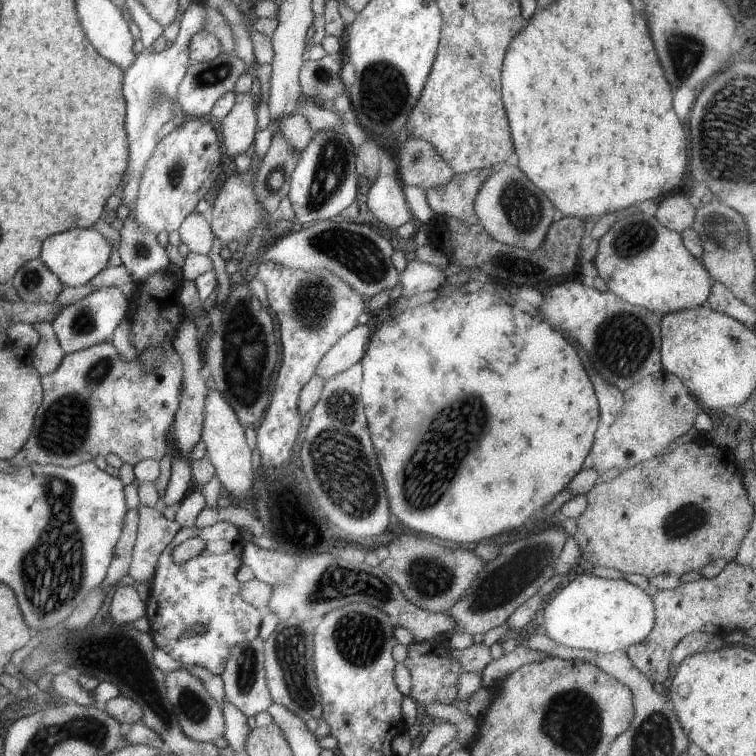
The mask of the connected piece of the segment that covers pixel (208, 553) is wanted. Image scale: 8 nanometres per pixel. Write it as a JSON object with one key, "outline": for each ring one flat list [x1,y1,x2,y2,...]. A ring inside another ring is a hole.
{"outline":[[215,522,209,527,199,529,194,525,191,527,181,527,173,536,168,546,161,550,154,572,150,580,150,590,145,604,145,617,149,621,149,634,157,649,165,652,173,661,179,662,183,667,199,666,207,673,220,676,223,673,223,666,228,656,231,645,237,644,241,640,251,640,257,637,262,611,252,608,249,604,241,601,238,594,240,583,235,579,235,575,242,564,242,549,245,540,241,538,239,530,229,522],[198,536,205,543,205,548,198,556,178,564,171,559,171,550,189,537],[195,623,205,626,205,632,192,635,187,638,178,636,183,630]]}

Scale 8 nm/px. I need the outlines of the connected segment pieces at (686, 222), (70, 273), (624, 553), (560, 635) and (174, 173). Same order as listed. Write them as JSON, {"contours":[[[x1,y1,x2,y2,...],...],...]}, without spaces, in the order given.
{"contours":[[[682,195,669,196,656,207,650,208,653,217,666,230,681,233,692,227,696,214,695,208]],[[93,227,75,228,45,238,38,258,63,287,82,287,105,268,111,250,111,246]],[[687,442,673,448,667,454,661,454,654,458,645,460,628,470,621,471,615,476,611,482,595,484,585,495,586,508,579,517,574,520,576,526,572,534,573,540,579,549,579,556,587,561,593,567,613,568,625,575,643,575,651,577,653,574,672,573,681,576,688,572,699,572,699,570,716,559,724,559,732,561,738,552,739,544,748,532,750,523,753,519,754,508,748,504,744,487,741,483,741,469,737,468,735,460,731,453,724,452,718,447,711,444,695,444,695,442]],[[579,574,569,581,564,580,555,589,555,595,543,606,543,623,547,638,567,648,589,650,595,653,624,651,630,645,639,643,651,631,654,613,651,596,641,588,622,580,607,580,593,575]],[[187,119,167,136,156,142,151,155,147,158,140,173,134,206,130,210,132,222,145,233,157,235,160,232,174,232,187,214,194,211,197,202,214,185,221,173,221,155,219,134,207,120]]]}

